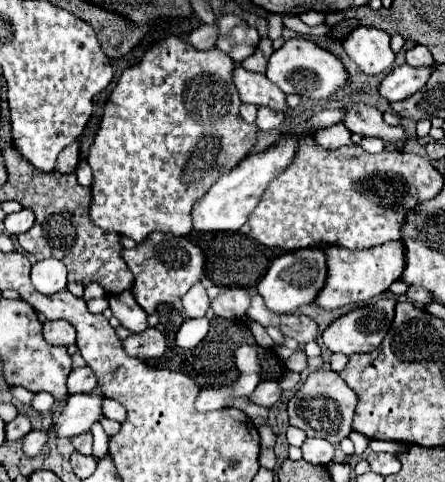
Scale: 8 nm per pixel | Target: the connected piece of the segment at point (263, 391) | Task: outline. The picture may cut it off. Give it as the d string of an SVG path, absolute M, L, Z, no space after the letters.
M260 381L260 385L254 389L254 393L248 399L250 399L250 403L254 403L258 407L270 409L272 405L276 405L280 401L280 395L282 395L282 389L276 381Z

